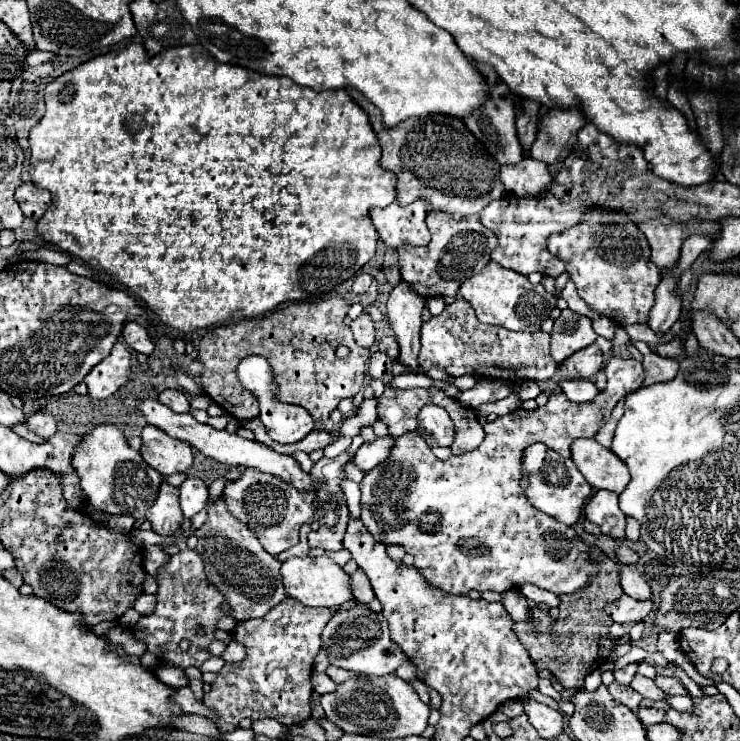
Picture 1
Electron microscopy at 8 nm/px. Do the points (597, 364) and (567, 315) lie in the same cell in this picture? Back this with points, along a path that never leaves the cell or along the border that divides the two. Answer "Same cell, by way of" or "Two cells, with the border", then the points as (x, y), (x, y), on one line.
Two cells, with the border (558, 365), (569, 359), (581, 348), (596, 343)

